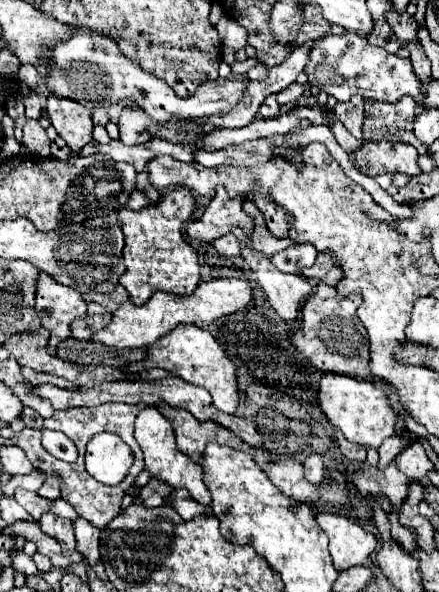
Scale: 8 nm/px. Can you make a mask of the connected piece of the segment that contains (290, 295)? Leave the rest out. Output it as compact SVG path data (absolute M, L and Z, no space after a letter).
M244 247L242 257L250 265L250 269L254 271L272 309L284 321L296 321L300 301L304 297L312 295L310 281L300 275L290 275L290 273L278 271L272 265L272 261L260 251L252 251L252 249Z

